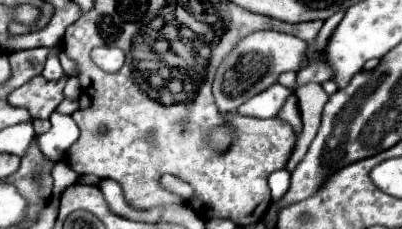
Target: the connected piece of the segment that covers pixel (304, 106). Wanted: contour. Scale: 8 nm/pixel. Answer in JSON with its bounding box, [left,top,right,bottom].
[286,83,328,171]

